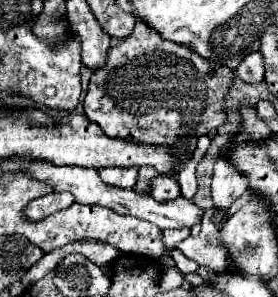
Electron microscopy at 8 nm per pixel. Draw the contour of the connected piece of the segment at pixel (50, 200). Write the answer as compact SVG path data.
M46 194L42 198L36 198L28 208L24 208L24 218L28 218L30 222L38 222L44 220L46 216L60 212L64 208L68 208L74 202L72 194Z

